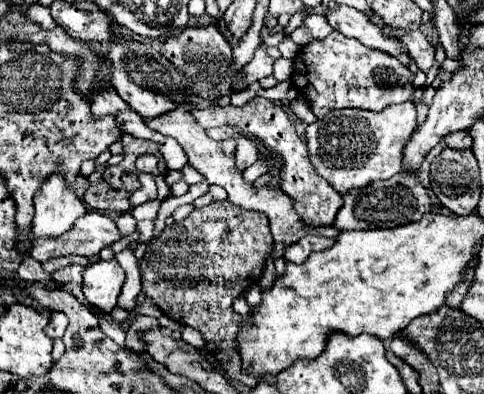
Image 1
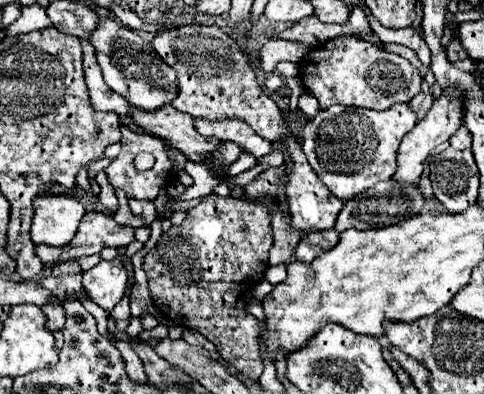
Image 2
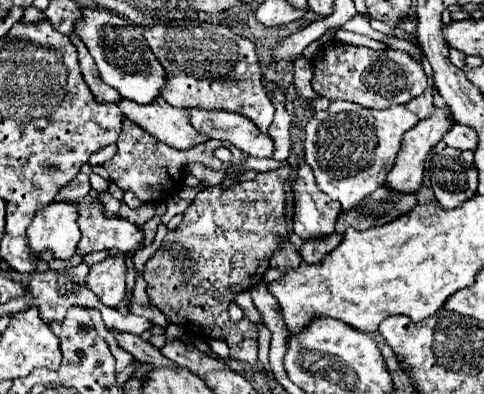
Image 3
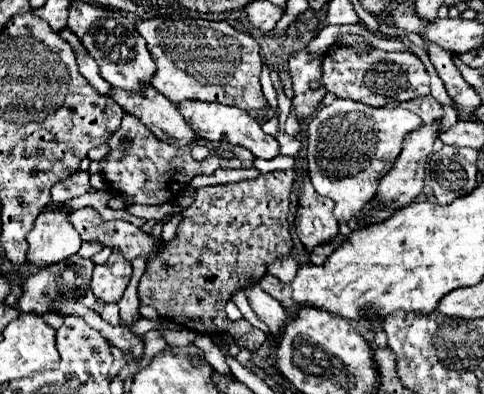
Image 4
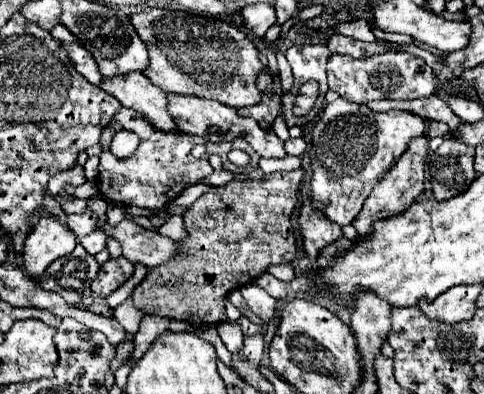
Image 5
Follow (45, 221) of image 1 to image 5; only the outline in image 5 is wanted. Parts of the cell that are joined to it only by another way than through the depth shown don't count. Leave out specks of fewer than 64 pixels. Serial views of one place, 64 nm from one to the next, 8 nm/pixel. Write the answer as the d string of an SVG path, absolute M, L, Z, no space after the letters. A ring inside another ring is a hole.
M52 216L40 218L28 234L22 254L28 276L34 278L42 274L56 258L68 256L76 248L76 244L78 238L68 226L52 220Z

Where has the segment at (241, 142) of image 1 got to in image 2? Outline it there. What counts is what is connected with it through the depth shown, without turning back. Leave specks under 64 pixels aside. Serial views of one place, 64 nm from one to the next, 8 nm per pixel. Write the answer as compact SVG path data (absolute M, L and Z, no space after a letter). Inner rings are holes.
M242 150L240 156L238 156L238 160L236 160L228 170L232 172L232 176L236 176L236 174L240 174L240 172L252 168L252 166L256 166L256 158L254 158L250 152L244 152L244 150Z

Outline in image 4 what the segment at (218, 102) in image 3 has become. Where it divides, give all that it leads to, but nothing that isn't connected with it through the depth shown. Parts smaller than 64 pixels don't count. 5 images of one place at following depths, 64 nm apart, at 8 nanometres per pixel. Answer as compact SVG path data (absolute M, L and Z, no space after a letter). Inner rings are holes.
M178 14L144 20L136 28L146 38L148 50L158 66L152 86L170 102L220 102L250 114L268 106L260 88L260 46L248 32L238 32L228 22L196 20Z

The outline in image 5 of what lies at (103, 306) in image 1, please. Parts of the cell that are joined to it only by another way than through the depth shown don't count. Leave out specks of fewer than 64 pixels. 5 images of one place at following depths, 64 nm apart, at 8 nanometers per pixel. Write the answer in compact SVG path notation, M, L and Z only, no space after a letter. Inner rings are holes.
M124 256L110 258L100 266L96 278L92 280L92 292L105 297L120 288L132 274L134 274L134 264L130 260L124 260Z

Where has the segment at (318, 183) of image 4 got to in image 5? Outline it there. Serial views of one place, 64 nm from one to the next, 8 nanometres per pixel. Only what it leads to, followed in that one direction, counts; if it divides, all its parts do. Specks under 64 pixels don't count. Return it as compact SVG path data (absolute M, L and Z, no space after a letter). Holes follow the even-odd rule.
M342 98L334 100L332 104L326 104L322 114L318 116L318 122L312 128L312 144L310 144L310 162L312 162L312 198L318 208L336 224L346 226L352 224L352 220L362 210L368 194L372 192L374 184L382 180L382 176L392 168L392 164L402 156L402 152L408 148L410 140L424 134L426 124L420 116L400 110L390 112L374 112L366 108L364 104L346 102ZM324 200L330 200L328 206L324 206Z

